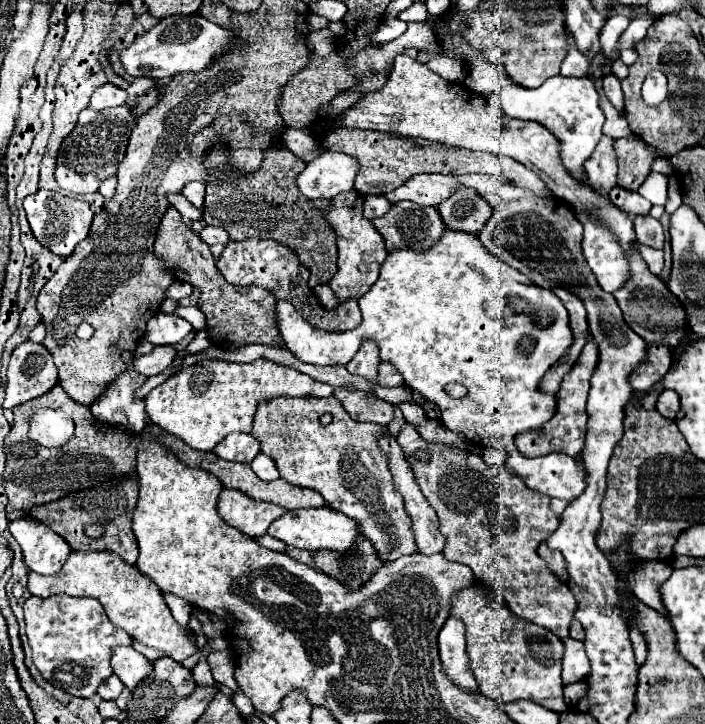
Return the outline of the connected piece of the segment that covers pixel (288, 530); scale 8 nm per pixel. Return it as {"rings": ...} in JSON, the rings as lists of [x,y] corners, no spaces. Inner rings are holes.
{"rings":[[[328,506],[320,508],[300,508],[290,510],[282,518],[274,520],[268,528],[268,534],[286,542],[288,546],[296,546],[302,550],[332,550],[332,552],[346,552],[352,546],[356,546],[356,540],[360,536],[360,524],[346,514],[340,514],[338,510],[332,510]]]}

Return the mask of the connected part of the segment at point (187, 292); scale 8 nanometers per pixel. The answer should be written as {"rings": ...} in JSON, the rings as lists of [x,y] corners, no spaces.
{"rings":[[[176,280],[176,282],[166,290],[166,296],[168,296],[168,298],[174,298],[174,300],[182,300],[182,298],[192,296],[192,292],[194,292],[194,286],[190,286],[188,282]]]}

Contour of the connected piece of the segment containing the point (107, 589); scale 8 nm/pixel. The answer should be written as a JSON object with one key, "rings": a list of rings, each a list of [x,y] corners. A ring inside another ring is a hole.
{"rings":[[[74,552],[70,554],[64,568],[54,576],[42,576],[36,572],[28,574],[28,590],[40,598],[48,598],[52,594],[68,594],[68,596],[86,596],[96,598],[108,618],[114,622],[116,628],[126,630],[134,640],[142,642],[144,646],[162,650],[166,656],[182,662],[186,656],[196,652],[196,646],[190,644],[184,632],[178,628],[176,620],[172,618],[162,592],[158,586],[142,574],[136,566],[126,564],[118,554],[110,552]]]}

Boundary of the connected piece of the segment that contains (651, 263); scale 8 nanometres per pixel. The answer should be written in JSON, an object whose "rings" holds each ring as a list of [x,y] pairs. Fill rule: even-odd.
{"rings":[[[638,244],[638,252],[642,254],[642,258],[646,260],[648,268],[650,268],[654,274],[660,274],[660,272],[664,270],[664,252],[662,252],[662,250],[654,250],[654,248],[640,246],[640,244]]]}

